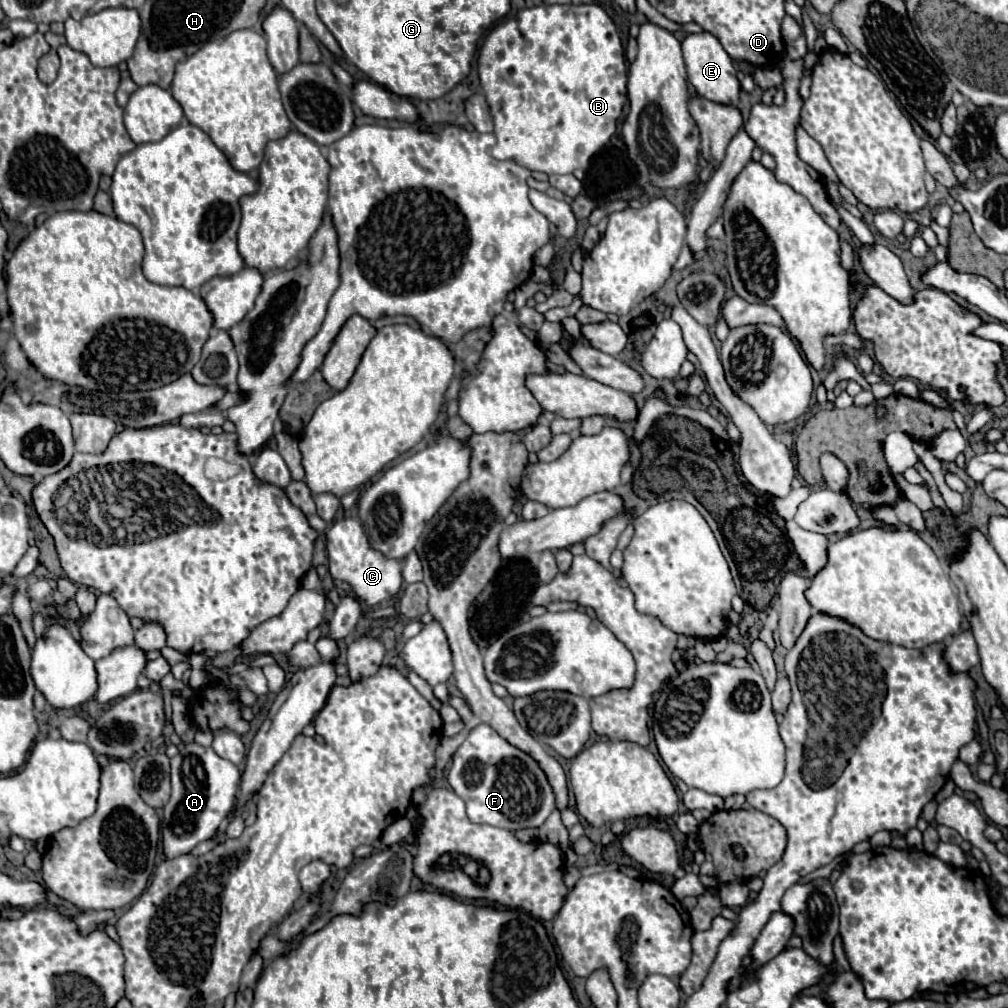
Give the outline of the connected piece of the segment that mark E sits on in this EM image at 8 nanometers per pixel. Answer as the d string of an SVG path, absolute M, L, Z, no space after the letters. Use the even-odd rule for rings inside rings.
M699 33L699 35L687 35L681 43L683 47L683 57L687 63L687 73L689 73L689 81L695 87L695 91L715 103L721 105L737 105L739 103L739 93L741 93L741 85L737 81L737 71L733 67L731 57L725 53L725 49L721 47L719 39L713 37L711 33Z

